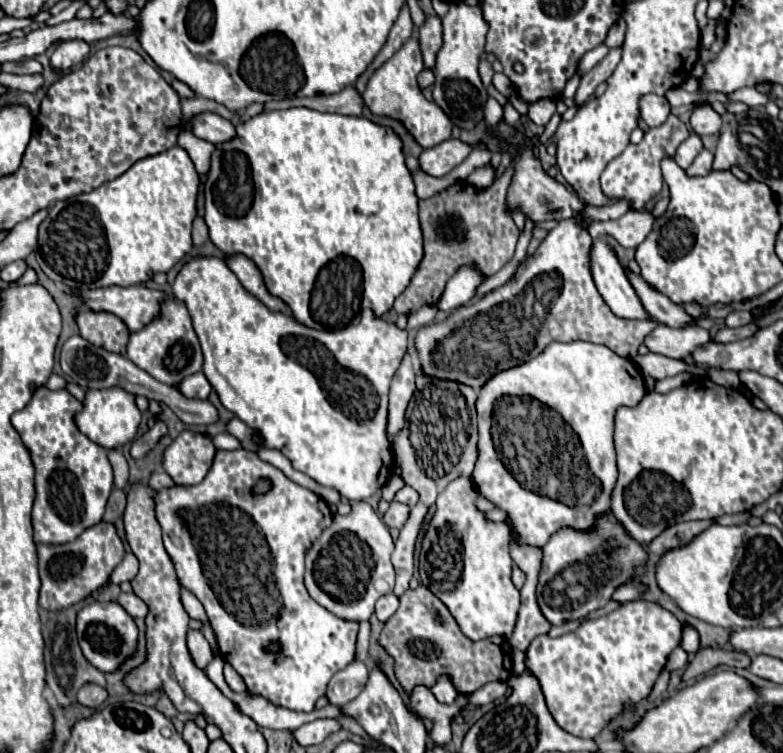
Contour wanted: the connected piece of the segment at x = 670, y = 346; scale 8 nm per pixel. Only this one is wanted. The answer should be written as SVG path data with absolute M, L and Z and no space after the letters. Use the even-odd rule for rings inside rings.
M658 324L656 330L652 330L644 338L644 346L654 354L662 354L668 358L684 358L690 356L696 346L702 346L708 340L708 330L700 326L690 326L688 330L674 330L664 324Z

